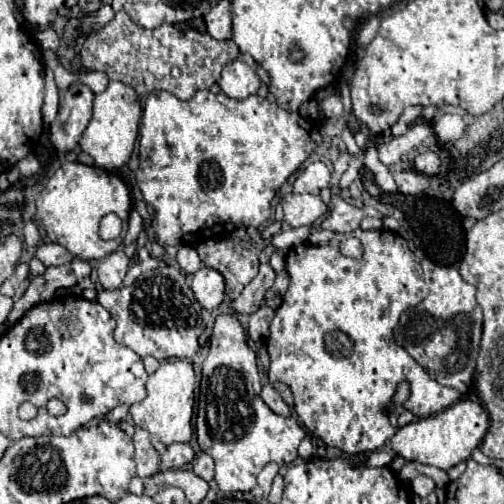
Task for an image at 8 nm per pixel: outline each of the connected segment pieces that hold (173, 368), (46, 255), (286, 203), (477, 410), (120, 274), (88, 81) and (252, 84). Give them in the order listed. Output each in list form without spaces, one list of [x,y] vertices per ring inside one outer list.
[[[167,359],[159,365],[155,373],[147,379],[147,397],[135,405],[131,405],[129,415],[135,423],[135,427],[141,427],[149,431],[151,443],[157,451],[163,451],[169,443],[181,441],[189,443],[193,435],[191,419],[193,419],[193,405],[195,405],[195,373],[193,365],[179,359]]]
[[[57,243],[39,245],[35,257],[37,257],[39,261],[43,261],[45,267],[59,267],[59,265],[65,265],[65,263],[69,263],[69,261],[73,259],[73,255],[71,255],[65,247],[61,247],[61,245],[57,245]]]
[[[289,193],[287,197],[283,197],[281,201],[283,211],[285,211],[285,221],[291,227],[303,227],[303,225],[313,225],[317,219],[325,217],[325,213],[329,213],[329,205],[325,205],[321,201],[319,195],[311,195],[311,193]]]
[[[463,398],[437,415],[415,419],[409,425],[401,427],[391,437],[391,449],[397,455],[401,455],[405,461],[419,461],[447,471],[471,457],[471,451],[483,441],[487,427],[489,427],[489,417],[482,404],[477,400]]]
[[[123,249],[113,251],[105,259],[99,261],[97,279],[105,289],[119,289],[129,267],[130,258],[123,253]]]
[[[89,71],[89,73],[83,73],[79,79],[81,79],[85,85],[89,85],[93,93],[103,93],[103,91],[107,89],[107,85],[109,85],[107,75],[103,75],[101,71]]]
[[[235,59],[223,67],[219,87],[231,99],[247,99],[249,95],[257,93],[261,79],[255,67],[249,67],[245,61]]]

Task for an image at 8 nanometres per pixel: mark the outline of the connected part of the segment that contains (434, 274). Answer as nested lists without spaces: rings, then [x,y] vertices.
[[[423,261],[425,281],[429,285],[429,295],[413,309],[407,309],[395,329],[395,341],[409,351],[409,355],[421,363],[431,379],[441,385],[453,387],[459,393],[467,393],[473,383],[475,361],[481,341],[481,307],[475,299],[475,287],[465,283],[457,269],[437,267]]]

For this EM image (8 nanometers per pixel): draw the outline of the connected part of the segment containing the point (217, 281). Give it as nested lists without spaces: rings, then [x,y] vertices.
[[[201,267],[195,275],[193,275],[193,293],[195,299],[209,311],[215,311],[225,295],[225,283],[223,283],[223,275],[219,275],[219,271],[211,269],[211,267]]]

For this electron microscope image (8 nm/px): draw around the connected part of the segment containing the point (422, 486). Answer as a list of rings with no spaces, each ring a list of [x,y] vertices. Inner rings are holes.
[[[419,475],[417,479],[413,479],[413,481],[411,481],[411,489],[413,489],[413,493],[415,493],[415,495],[419,495],[421,499],[425,499],[429,493],[433,493],[435,483],[433,483],[429,477]]]

